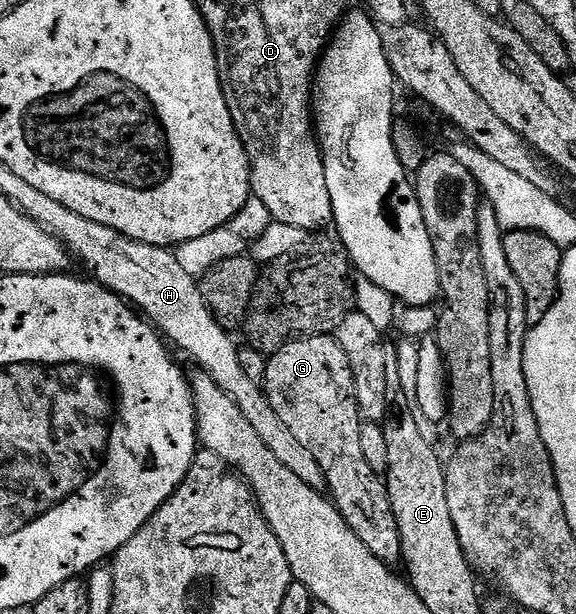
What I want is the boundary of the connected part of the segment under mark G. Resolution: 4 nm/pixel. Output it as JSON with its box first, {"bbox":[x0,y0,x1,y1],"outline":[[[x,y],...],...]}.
{"bbox":[261,335,403,565],"outline":[[[318,335],[285,344],[268,358],[261,386],[269,405],[273,405],[273,413],[281,417],[281,425],[313,453],[329,498],[341,517],[345,517],[349,529],[361,537],[362,544],[373,557],[388,565],[398,564],[403,557],[401,533],[393,515],[387,484],[369,469],[361,449],[363,423],[355,400],[353,373],[338,338]]]}

